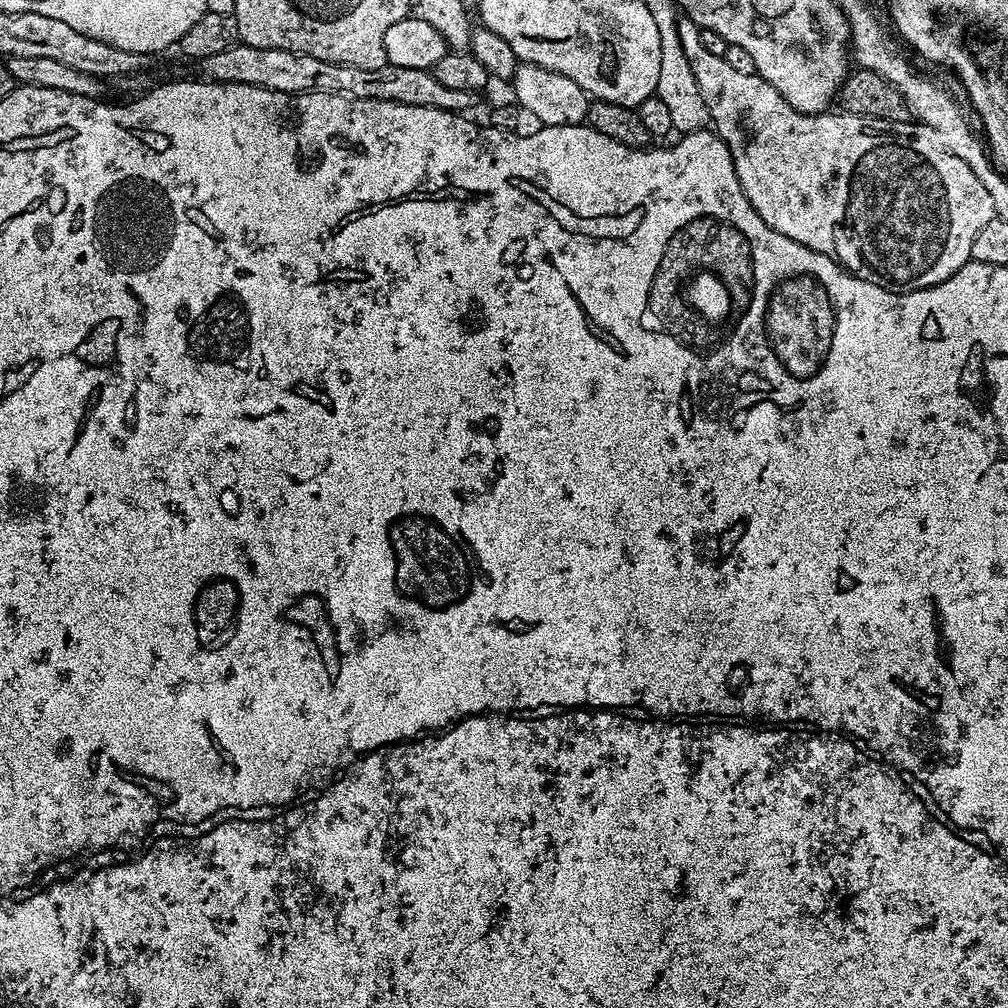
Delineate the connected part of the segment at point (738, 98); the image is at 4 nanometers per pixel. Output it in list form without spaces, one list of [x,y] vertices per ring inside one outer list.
[[[687,18],[677,19],[676,29],[678,30],[678,38],[682,42],[682,50],[686,54],[686,58],[690,62],[690,66],[694,70],[694,78],[698,82],[698,90],[702,90],[702,102],[706,102],[708,107],[708,119],[714,125],[714,131],[717,136],[720,136],[725,142],[732,155],[734,162],[734,170],[738,174],[738,182],[742,186],[742,190],[746,194],[746,198],[750,202],[750,206],[754,206],[754,210],[762,218],[762,222],[766,222],[766,226],[770,226],[774,230],[778,230],[778,234],[786,234],[786,238],[794,238],[794,242],[798,242],[802,246],[806,246],[815,252],[826,254],[831,260],[835,260],[841,268],[849,271],[852,275],[857,276],[860,280],[869,280],[883,288],[891,288],[893,290],[911,290],[914,288],[929,288],[935,284],[941,284],[946,278],[950,278],[956,273],[963,264],[969,263],[972,260],[972,247],[974,246],[974,238],[978,238],[978,230],[982,230],[982,226],[986,226],[986,222],[990,222],[996,216],[994,202],[991,200],[990,194],[986,187],[978,180],[974,171],[970,166],[953,154],[951,147],[943,144],[940,140],[939,134],[933,128],[928,128],[927,125],[921,122],[911,122],[907,124],[904,118],[889,118],[883,120],[882,118],[874,118],[873,116],[855,116],[846,111],[829,110],[827,112],[818,112],[815,114],[805,114],[794,110],[794,106],[790,106],[790,102],[786,102],[782,98],[782,94],[778,94],[778,90],[774,90],[774,86],[770,86],[770,82],[766,82],[761,76],[757,76],[755,71],[749,70],[747,74],[741,74],[739,70],[733,70],[731,66],[726,66],[724,57],[710,54],[710,50],[706,50],[706,46],[702,46],[702,38],[700,37],[700,29],[697,28],[695,20]]]

